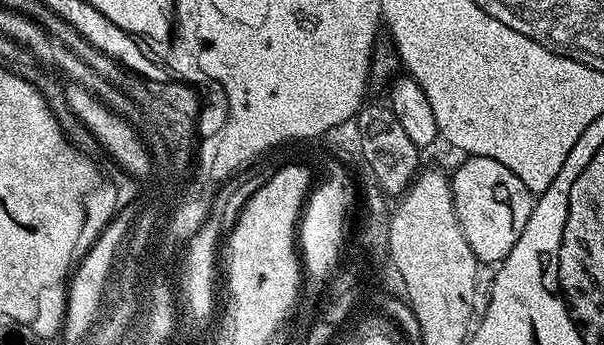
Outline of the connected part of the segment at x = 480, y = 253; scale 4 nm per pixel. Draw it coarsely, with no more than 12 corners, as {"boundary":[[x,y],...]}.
{"boundary":[[467,156],[449,176],[480,265],[521,238],[533,194],[509,166]]}

